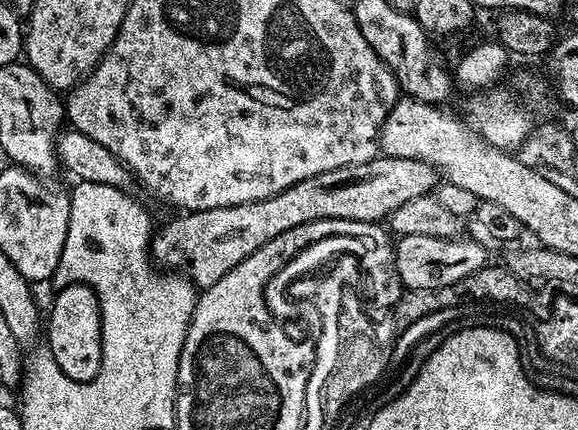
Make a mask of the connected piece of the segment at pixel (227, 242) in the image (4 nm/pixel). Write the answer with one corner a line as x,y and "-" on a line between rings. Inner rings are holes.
378,155
370,163
358,163
350,167
338,167
334,171
326,171
322,175
314,175
310,179
302,179
302,183
294,183
294,187
286,187
273,197
261,201
251,201
230,207
214,207
213,209
197,209
176,215
173,221
168,221
164,226
155,230
150,256
157,266
165,270
179,270
193,285
201,290
206,290
226,271
234,271
242,259
254,255
262,243
270,243
274,235
282,235
290,231
290,227
298,224
310,223
312,220
348,219
370,222
383,222
394,211
394,207
402,207
409,199
427,197
435,190
438,184
438,171
432,165
427,165
414,159
398,159

